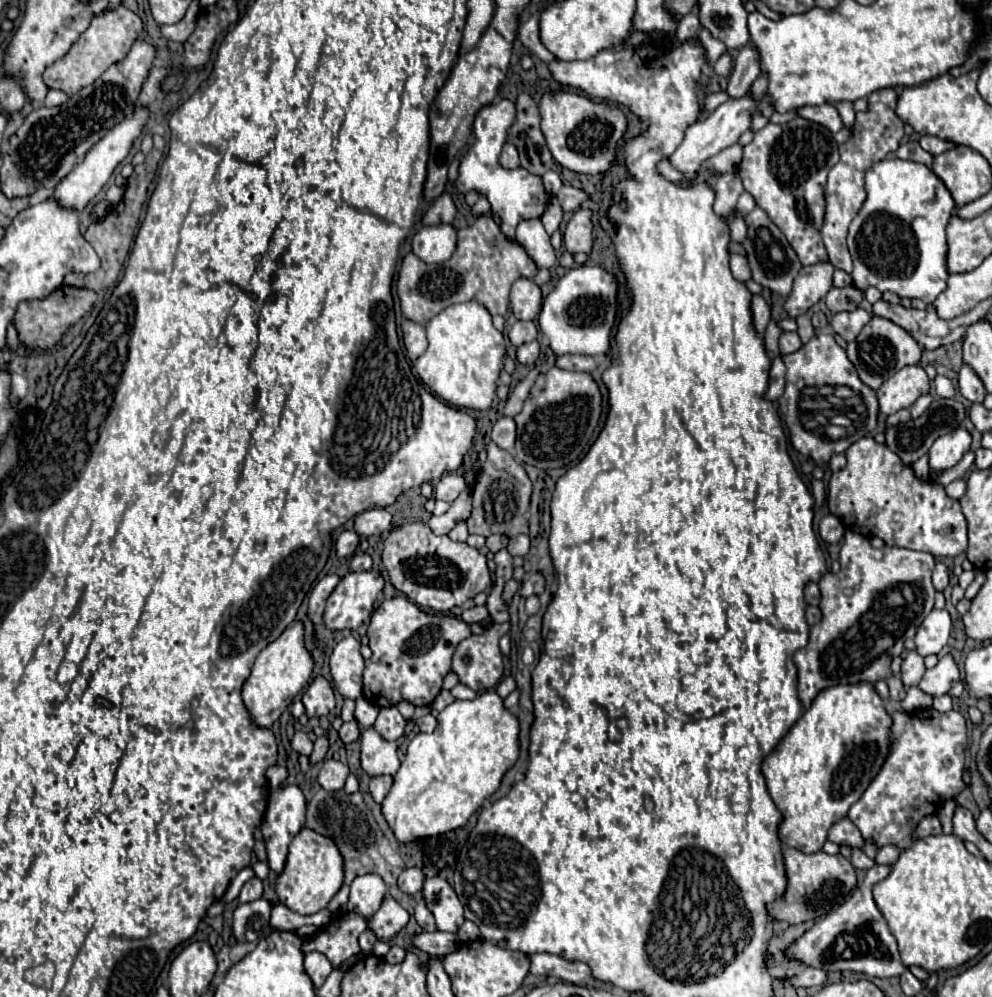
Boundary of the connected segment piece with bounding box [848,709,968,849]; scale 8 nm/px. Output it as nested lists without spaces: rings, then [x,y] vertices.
[[[896,711],[892,719],[890,755],[876,779],[848,811],[848,819],[860,829],[864,839],[876,841],[878,847],[894,843],[908,849],[912,845],[912,833],[918,821],[934,813],[942,797],[956,797],[966,787],[962,781],[962,771],[968,735],[966,721],[958,711]]]

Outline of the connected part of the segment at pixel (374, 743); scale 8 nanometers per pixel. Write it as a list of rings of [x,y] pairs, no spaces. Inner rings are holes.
[[[372,727],[364,729],[360,735],[360,763],[370,777],[394,775],[400,768],[397,755],[399,742],[382,739]]]

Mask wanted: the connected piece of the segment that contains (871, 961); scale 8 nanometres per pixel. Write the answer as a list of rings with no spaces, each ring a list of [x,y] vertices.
[[[874,865],[868,869],[864,883],[844,901],[836,911],[828,913],[818,921],[810,931],[806,931],[796,943],[788,947],[788,955],[824,971],[856,971],[866,973],[868,977],[894,977],[902,975],[906,967],[900,961],[894,935],[888,931],[888,925],[874,905],[872,887],[874,883],[886,879],[890,865]]]

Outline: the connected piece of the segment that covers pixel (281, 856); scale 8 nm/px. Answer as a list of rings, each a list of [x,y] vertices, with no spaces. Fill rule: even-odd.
[[[286,785],[272,791],[262,833],[266,841],[270,869],[276,875],[280,875],[284,869],[290,841],[304,827],[304,811],[306,801],[298,787]]]

